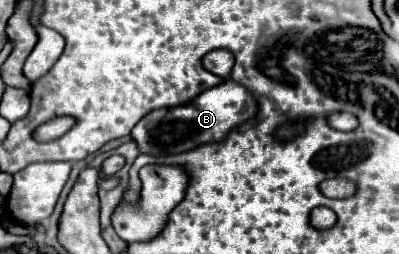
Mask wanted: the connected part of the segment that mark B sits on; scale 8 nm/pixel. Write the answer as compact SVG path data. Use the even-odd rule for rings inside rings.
M227 49L213 50L203 57L202 64L208 71L223 77L223 83L217 87L205 89L187 105L149 111L131 131L141 153L149 153L149 155L181 153L181 151L189 151L201 143L221 141L233 127L241 125L243 121L247 121L255 115L255 101L253 101L251 93L245 87L241 87L239 83L229 79L234 65L234 55L230 51Z

